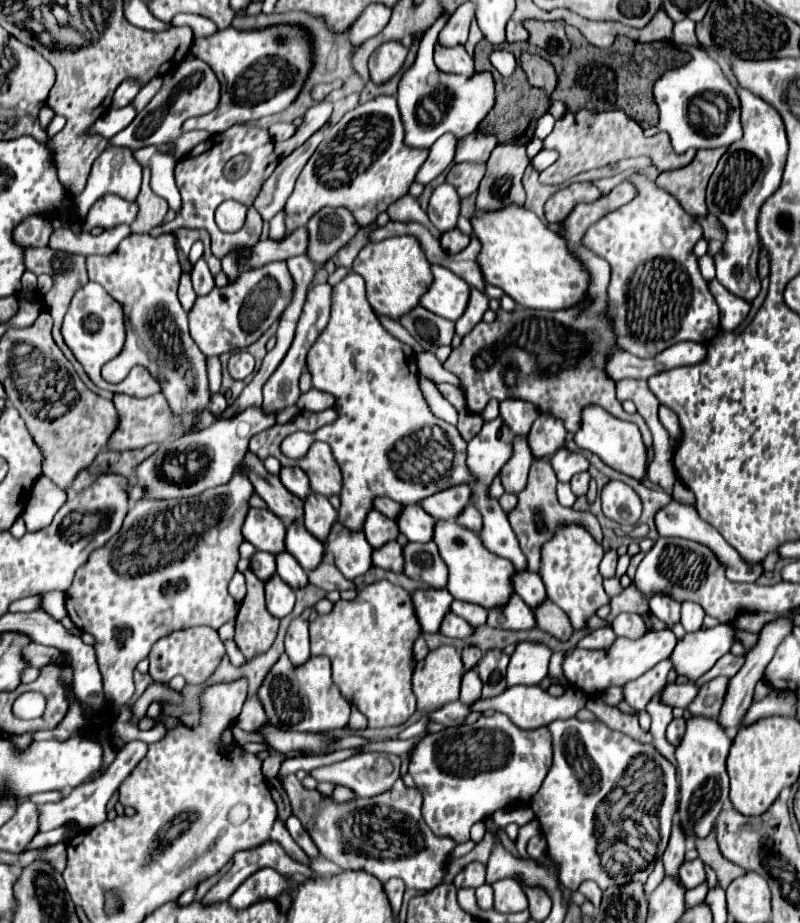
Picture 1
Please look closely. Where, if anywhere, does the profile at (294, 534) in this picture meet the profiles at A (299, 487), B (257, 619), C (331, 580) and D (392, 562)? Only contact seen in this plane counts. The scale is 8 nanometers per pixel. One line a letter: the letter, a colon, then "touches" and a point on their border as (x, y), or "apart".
A: apart
B: apart
C: touches (317, 566)
D: apart

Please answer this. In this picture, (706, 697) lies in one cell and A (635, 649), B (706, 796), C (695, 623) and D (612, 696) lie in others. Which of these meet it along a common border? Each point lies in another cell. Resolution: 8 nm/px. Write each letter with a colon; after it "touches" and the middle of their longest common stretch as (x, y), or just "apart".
A: apart
B: touches (704, 715)
C: apart
D: apart

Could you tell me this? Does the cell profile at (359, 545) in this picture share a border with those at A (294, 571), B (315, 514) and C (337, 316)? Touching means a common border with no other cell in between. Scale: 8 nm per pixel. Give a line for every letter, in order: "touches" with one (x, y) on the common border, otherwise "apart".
A: apart
B: touches (329, 532)
C: touches (349, 528)

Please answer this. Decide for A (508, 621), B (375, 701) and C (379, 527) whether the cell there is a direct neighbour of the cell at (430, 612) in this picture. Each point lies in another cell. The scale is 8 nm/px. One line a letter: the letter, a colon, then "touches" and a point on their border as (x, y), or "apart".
A: apart
B: touches (415, 613)
C: apart

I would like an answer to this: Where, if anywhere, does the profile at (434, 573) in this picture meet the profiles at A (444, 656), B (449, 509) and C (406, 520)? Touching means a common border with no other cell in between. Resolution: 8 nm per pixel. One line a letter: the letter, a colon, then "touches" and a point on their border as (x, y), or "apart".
A: apart
B: apart
C: touches (420, 542)

